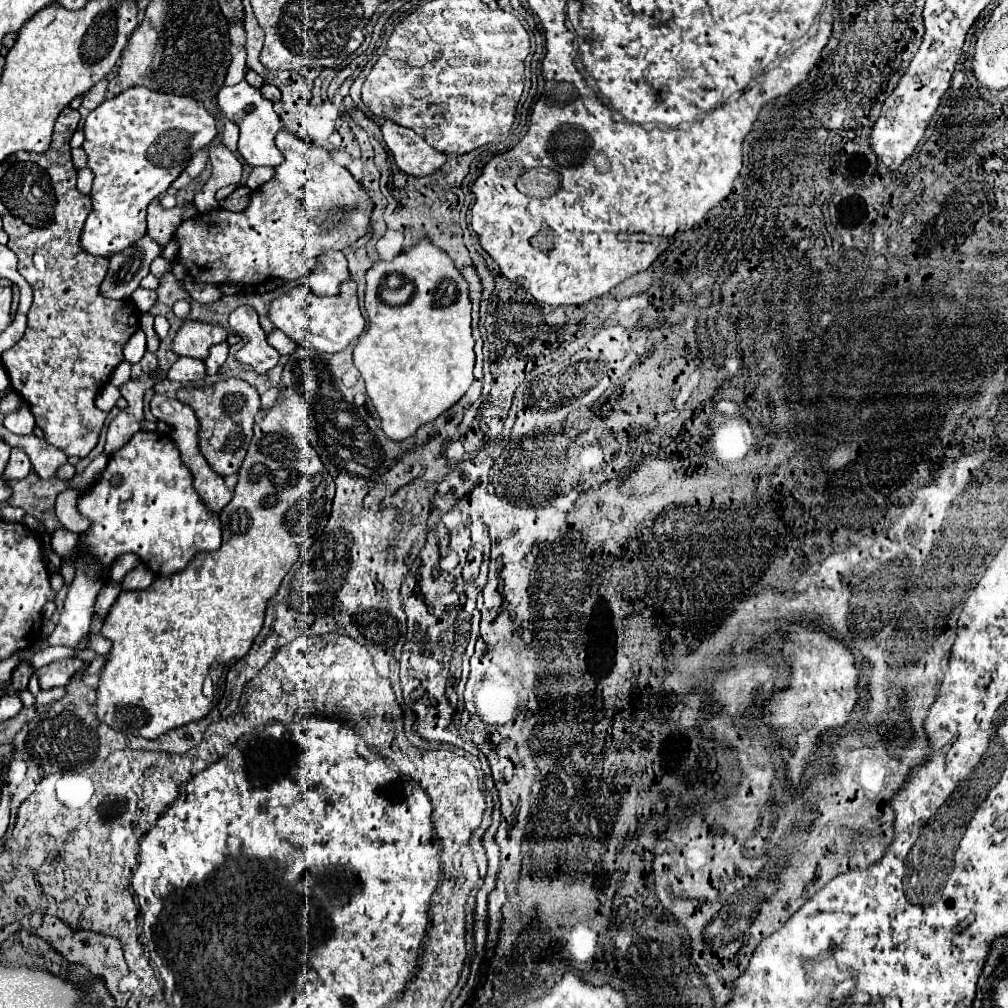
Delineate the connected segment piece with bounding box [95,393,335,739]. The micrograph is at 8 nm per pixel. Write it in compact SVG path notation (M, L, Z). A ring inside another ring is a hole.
M159 393L154 394L149 405L157 421L167 421L173 427L175 434L171 434L171 439L181 451L183 463L191 469L195 489L203 497L203 501L213 511L223 509L231 501L219 515L223 529L221 549L199 555L183 573L177 573L173 577L155 577L153 585L145 591L119 593L113 609L107 615L107 623L103 623L101 627L101 635L113 641L113 649L107 657L107 665L97 687L97 717L99 721L105 721L111 729L117 729L121 733L155 739L175 727L205 717L211 707L215 707L223 693L225 673L249 651L253 639L259 635L267 603L277 593L287 571L295 565L301 549L305 547L305 535L309 547L319 531L327 525L331 503L335 497L335 483L329 471L323 467L315 449L305 439L295 439L281 433L281 413L267 413L255 423L255 435L239 469L235 493L231 493L225 487L223 477L211 469L211 465L203 459L203 453L199 451L199 421L193 411L177 399L167 399ZM311 489L313 505L297 505L297 501L311 495ZM213 663L217 663L219 667L211 671ZM207 675L213 677L215 685L215 693L211 699L205 697L201 691Z

